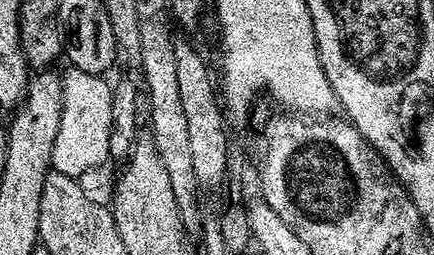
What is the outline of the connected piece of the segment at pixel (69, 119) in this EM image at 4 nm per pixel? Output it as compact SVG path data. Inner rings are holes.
M72 66L66 69L61 76L61 117L55 134L51 168L54 172L81 178L84 172L109 160L113 89L104 75L87 74Z

